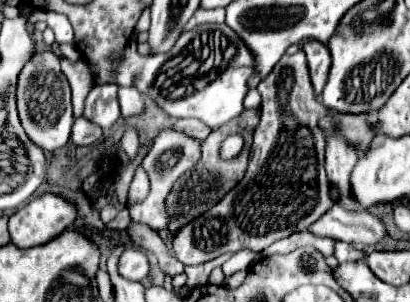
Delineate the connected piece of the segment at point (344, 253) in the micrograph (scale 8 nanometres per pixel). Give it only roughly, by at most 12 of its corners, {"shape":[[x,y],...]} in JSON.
{"shape":[[335,242],[335,254],[339,262],[365,258],[347,242]]}

